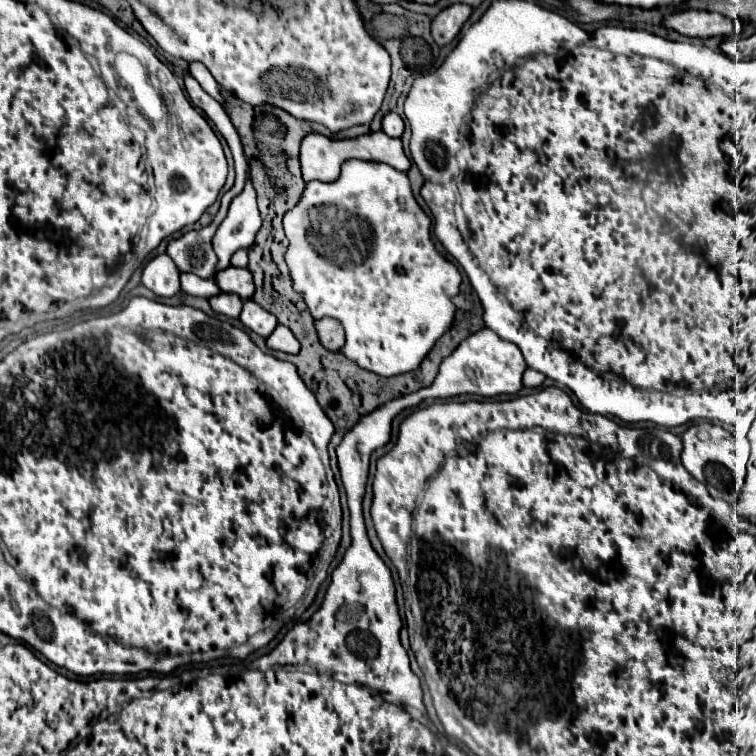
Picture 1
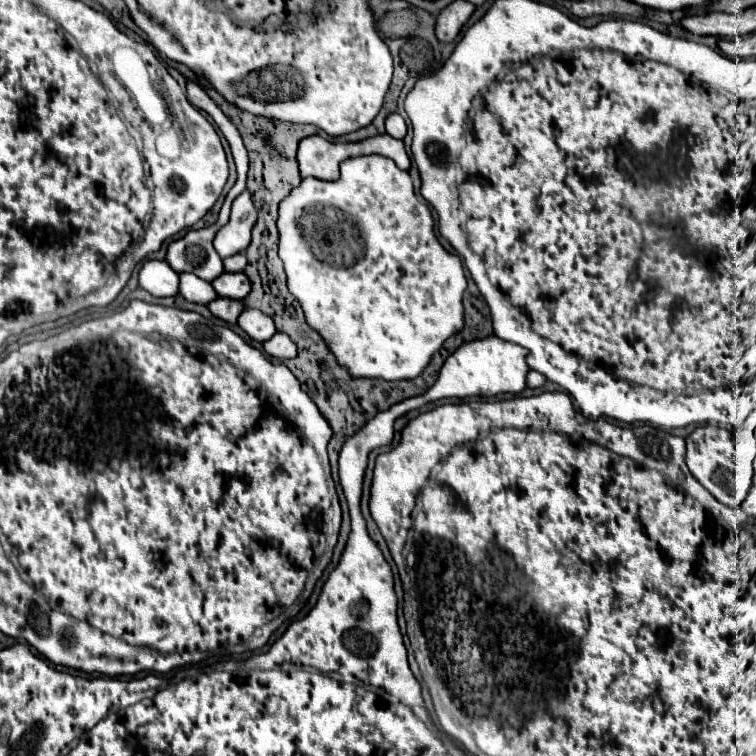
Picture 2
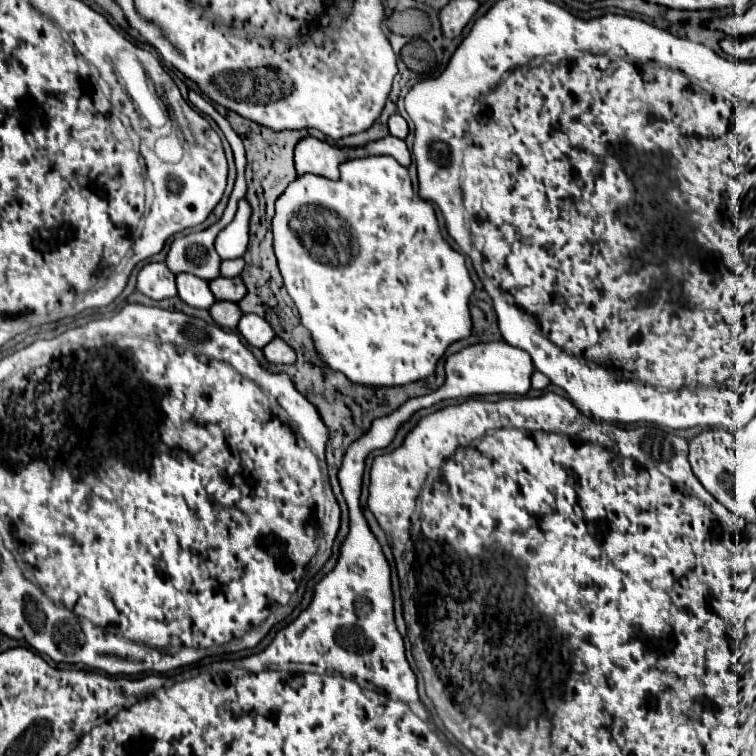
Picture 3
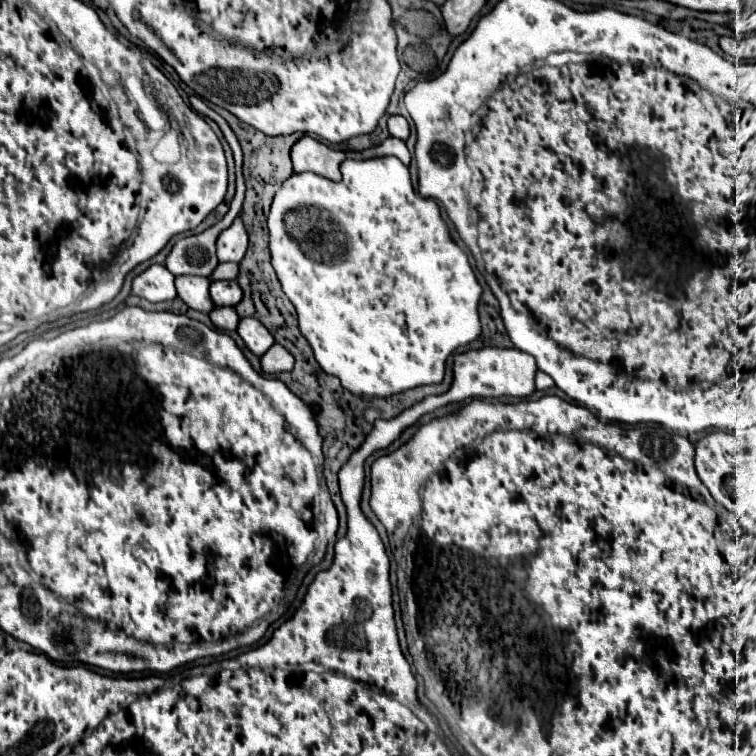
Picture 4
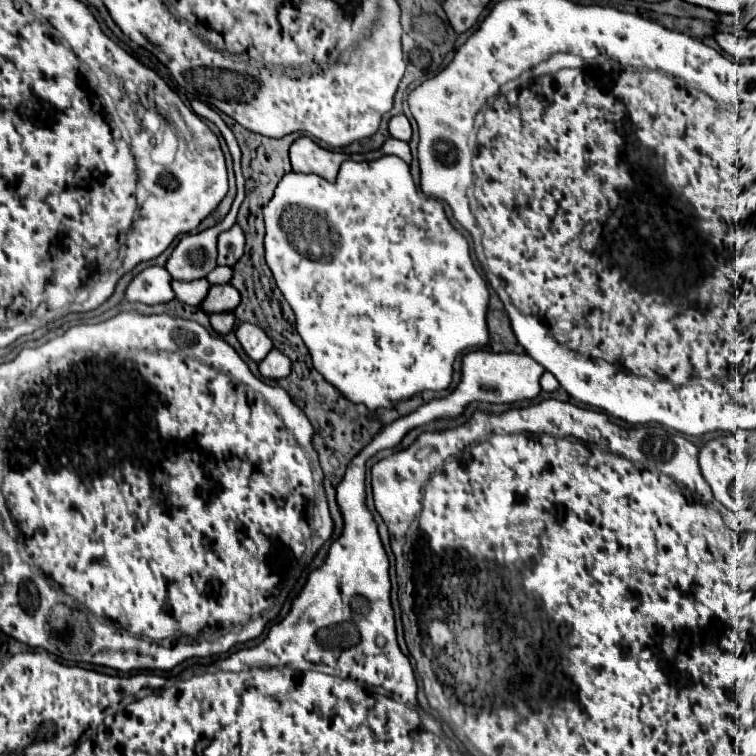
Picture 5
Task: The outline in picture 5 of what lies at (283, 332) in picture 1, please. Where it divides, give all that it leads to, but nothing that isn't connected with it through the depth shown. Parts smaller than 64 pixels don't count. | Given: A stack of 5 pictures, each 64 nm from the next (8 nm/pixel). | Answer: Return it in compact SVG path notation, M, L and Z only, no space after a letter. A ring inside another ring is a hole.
M272 348L268 352L268 356L258 364L260 366L260 374L264 378L270 378L270 380L278 380L278 378L284 378L290 374L292 370L292 360L282 354L278 348Z

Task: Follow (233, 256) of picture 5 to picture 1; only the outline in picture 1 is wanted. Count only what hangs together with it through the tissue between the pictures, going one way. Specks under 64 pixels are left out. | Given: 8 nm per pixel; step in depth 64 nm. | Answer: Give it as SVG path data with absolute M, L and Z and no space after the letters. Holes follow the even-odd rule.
M246 172L244 190L232 200L228 216L216 230L212 238L212 246L218 256L218 270L230 265L230 258L240 248L250 248L258 228L262 226L262 218L256 206L256 190L252 186L250 174Z

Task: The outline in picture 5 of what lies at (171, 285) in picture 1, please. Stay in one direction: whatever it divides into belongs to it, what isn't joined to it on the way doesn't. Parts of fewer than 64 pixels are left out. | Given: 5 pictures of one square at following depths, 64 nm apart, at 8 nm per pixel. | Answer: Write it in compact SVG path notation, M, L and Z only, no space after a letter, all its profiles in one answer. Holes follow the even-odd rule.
M150 266L142 270L128 286L126 300L142 302L142 304L162 304L174 298L174 290L170 286L172 276L164 266Z

